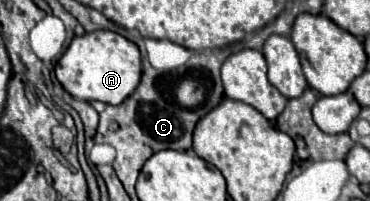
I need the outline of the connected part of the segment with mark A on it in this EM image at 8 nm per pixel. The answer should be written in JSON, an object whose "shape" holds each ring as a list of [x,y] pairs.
{"shape":[[[96,30],[84,36],[76,36],[68,50],[58,60],[54,74],[58,82],[64,86],[68,94],[86,102],[106,102],[106,104],[120,104],[134,88],[138,86],[142,74],[140,50],[134,42],[126,40],[124,36],[108,30]]]}

